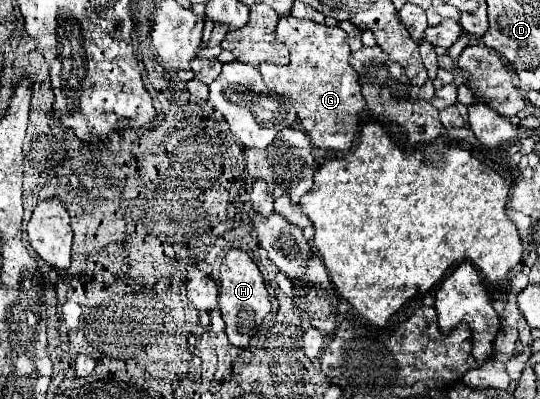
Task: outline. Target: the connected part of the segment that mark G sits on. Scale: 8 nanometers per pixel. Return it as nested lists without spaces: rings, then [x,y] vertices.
[[[282,18],[276,28],[276,38],[290,50],[288,66],[262,64],[260,72],[272,92],[286,96],[316,148],[324,150],[348,150],[358,134],[358,112],[366,106],[358,76],[348,64],[350,46],[346,32],[338,26],[316,24],[298,18]]]

